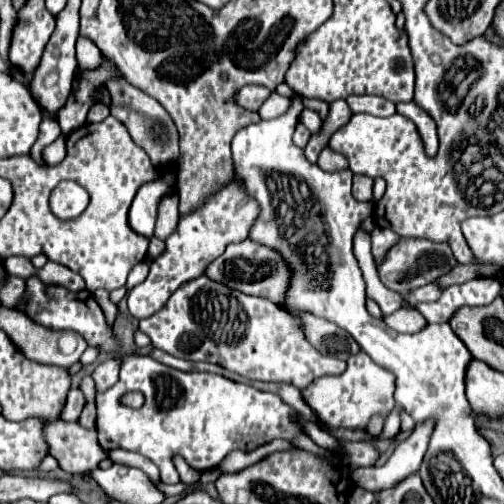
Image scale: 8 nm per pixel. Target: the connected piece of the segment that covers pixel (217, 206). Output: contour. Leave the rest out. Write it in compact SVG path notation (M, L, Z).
M231 181L215 197L211 197L199 211L181 217L177 231L165 241L167 249L163 251L163 255L151 261L151 271L147 279L129 291L127 305L131 315L137 319L145 319L157 313L181 283L203 275L205 267L215 257L219 257L229 243L239 243L247 239L251 221L255 221L257 215L259 205L255 205L255 201L247 197L245 189L237 181Z

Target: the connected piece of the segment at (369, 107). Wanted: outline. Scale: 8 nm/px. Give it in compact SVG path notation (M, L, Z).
M375 95L347 97L347 103L353 113L369 113L369 115L377 115L377 117L389 117L389 115L397 113L395 103L391 103L383 97L375 97Z

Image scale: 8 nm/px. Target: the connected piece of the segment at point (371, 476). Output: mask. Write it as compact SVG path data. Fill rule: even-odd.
M425 421L423 425L415 425L411 437L399 443L393 455L383 465L355 469L351 473L351 483L371 493L395 487L403 479L419 471L419 465L427 451L429 435L431 435L431 421Z

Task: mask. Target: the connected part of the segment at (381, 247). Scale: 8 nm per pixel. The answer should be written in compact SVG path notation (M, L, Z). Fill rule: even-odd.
M375 227L373 233L371 233L371 239L373 239L373 247L371 247L371 253L373 253L373 259L375 259L375 265L379 267L385 259L385 255L389 253L389 249L393 245L399 243L399 235L393 231L393 229L381 229L381 227Z

